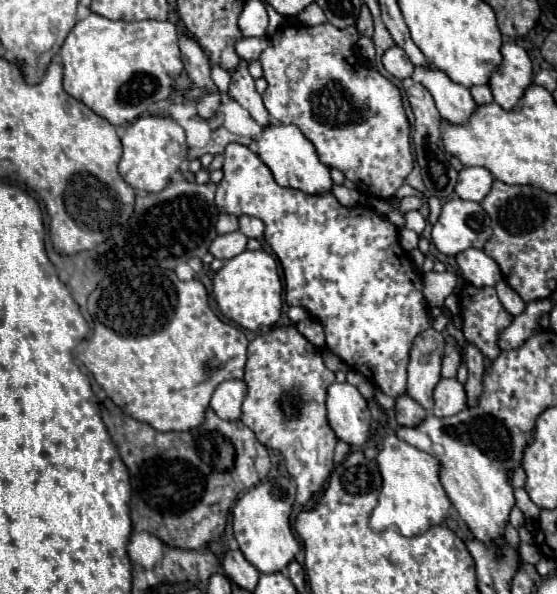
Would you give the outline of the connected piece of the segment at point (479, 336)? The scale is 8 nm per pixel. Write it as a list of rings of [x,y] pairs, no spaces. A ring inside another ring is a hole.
[[[465,282],[461,286],[461,290],[465,292],[459,292],[457,298],[459,298],[459,314],[461,314],[461,320],[463,320],[463,334],[465,334],[465,340],[469,340],[471,344],[475,344],[485,358],[489,360],[495,360],[495,356],[499,356],[501,348],[497,346],[497,338],[499,334],[511,324],[513,316],[503,308],[503,304],[499,302],[497,298],[497,292],[493,286],[487,286],[487,288],[475,288],[473,284]]]

